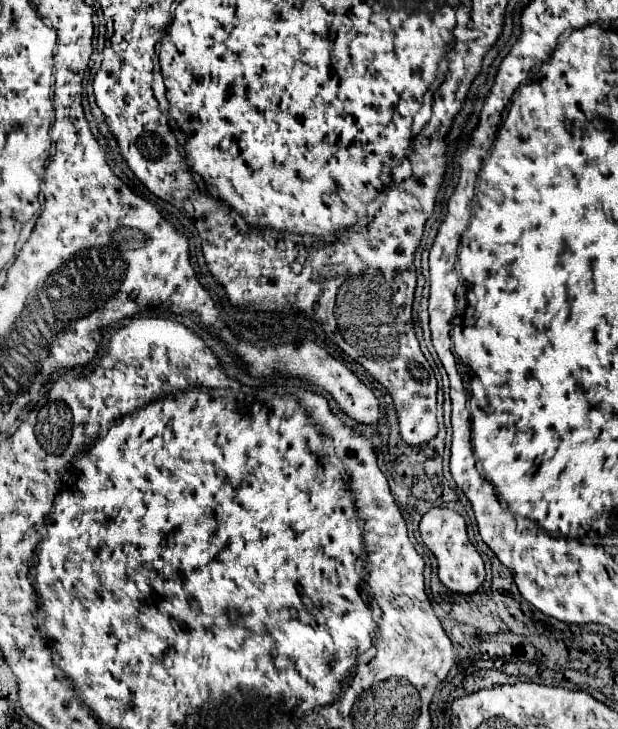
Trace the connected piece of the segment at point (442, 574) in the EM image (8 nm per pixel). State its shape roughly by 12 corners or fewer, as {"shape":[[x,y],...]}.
{"shape":[[434,507],[420,521],[440,581],[468,595],[484,583],[462,515]]}

